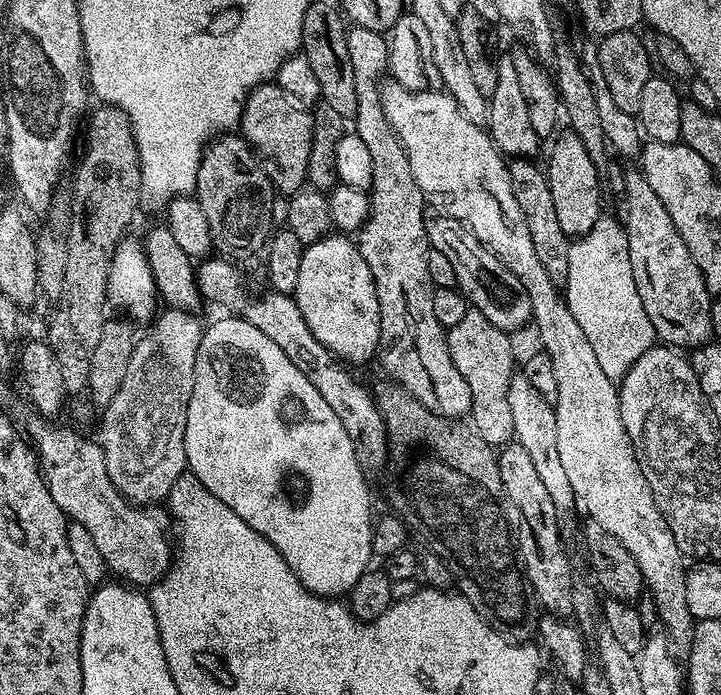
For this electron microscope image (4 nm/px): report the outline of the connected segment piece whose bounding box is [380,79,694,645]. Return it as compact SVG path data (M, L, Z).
M389 79L381 83L380 101L382 110L386 110L386 120L390 122L394 134L402 142L406 158L410 158L410 174L414 174L414 182L418 182L420 189L429 197L437 196L444 203L443 211L452 219L465 224L522 282L526 298L530 298L532 307L531 323L536 324L536 332L544 343L541 344L542 350L552 360L554 378L558 378L558 394L554 401L558 453L563 469L570 478L576 503L588 511L586 514L588 520L598 522L602 530L610 530L610 534L614 534L618 542L622 542L622 546L630 550L634 562L638 562L638 570L642 570L642 578L650 596L652 592L656 612L660 615L661 622L665 624L663 627L667 635L677 645L678 643L687 645L692 639L694 618L686 606L684 581L686 557L678 550L678 542L674 542L674 534L670 534L670 526L666 526L666 518L662 518L662 510L658 510L658 502L654 502L650 482L646 482L646 474L642 474L642 466L630 442L630 434L626 434L626 426L622 422L617 385L610 378L606 378L602 365L594 355L594 346L590 346L586 334L582 334L578 318L570 314L561 289L552 281L550 274L546 274L546 266L542 266L538 253L534 250L530 229L526 226L526 217L522 215L522 210L514 198L514 190L510 187L510 174L505 157L487 131L481 125L472 122L454 97L449 96L444 90L407 88L396 80Z

